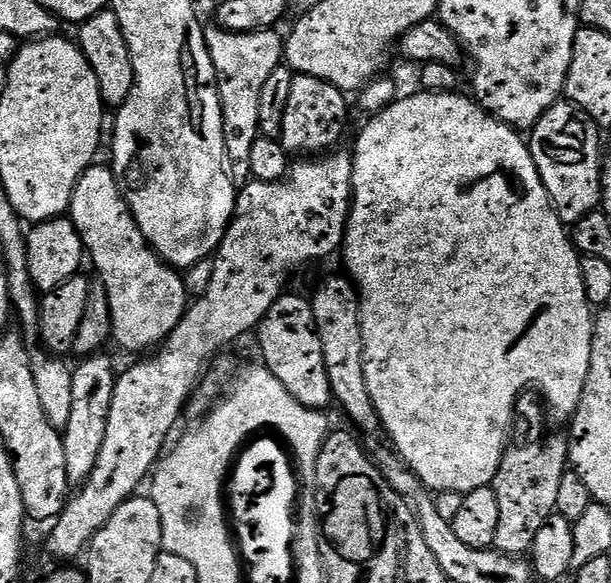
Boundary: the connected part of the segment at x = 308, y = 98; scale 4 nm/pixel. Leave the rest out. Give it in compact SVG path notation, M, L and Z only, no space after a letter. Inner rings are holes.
M296 75L293 82L293 91L289 94L289 107L285 110L283 135L281 143L288 154L299 158L311 158L316 154L327 154L340 147L339 139L347 128L347 100L348 97L337 86L325 82L321 78Z

